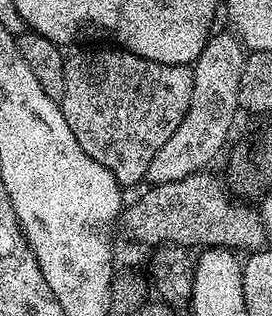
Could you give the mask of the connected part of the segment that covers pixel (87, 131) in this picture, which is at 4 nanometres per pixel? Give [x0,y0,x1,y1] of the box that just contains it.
[61,46,193,186]

